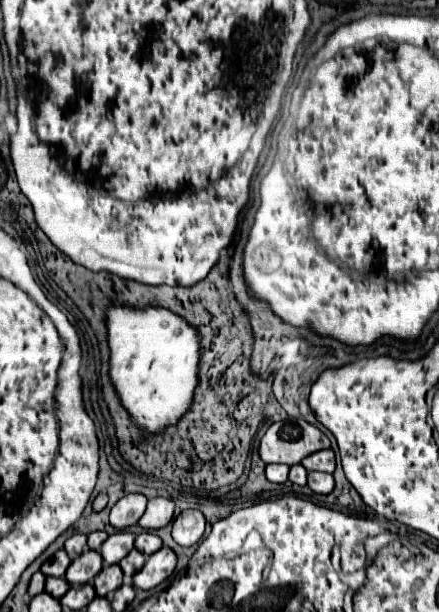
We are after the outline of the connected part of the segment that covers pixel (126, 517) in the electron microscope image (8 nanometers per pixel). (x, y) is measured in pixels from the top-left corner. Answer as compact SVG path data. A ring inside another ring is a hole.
M127 494L111 508L109 522L113 524L113 528L121 532L137 524L139 516L145 512L145 506L147 506L147 498L143 494Z

